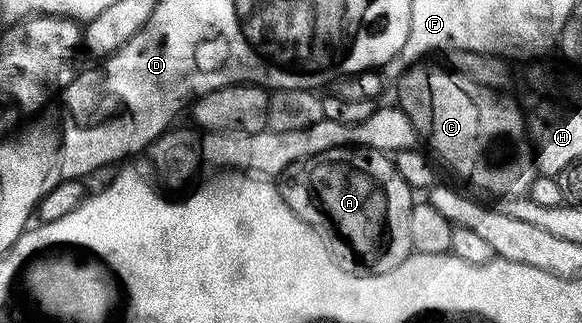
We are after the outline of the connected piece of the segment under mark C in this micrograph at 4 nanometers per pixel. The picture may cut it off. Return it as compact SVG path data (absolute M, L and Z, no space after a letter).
M413 65L400 76L398 82L395 84L396 95L400 100L398 100L398 106L401 111L406 113L406 117L410 117L410 121L416 126L417 132L422 136L426 142L432 146L431 154L435 156L441 164L445 163L458 178L464 183L469 183L472 187L477 187L480 191L485 191L488 195L501 195L504 199L509 199L509 201L515 200L517 197L527 196L528 191L532 187L532 182L536 179L538 174L536 169L536 160L534 158L534 148L532 146L532 141L528 133L526 126L526 115L525 112L520 112L514 104L508 99L503 99L501 92L499 90L493 89L491 87L483 87L478 85L474 81L470 81L464 75L459 75L457 71L449 69L447 66L441 65L441 67L424 67L425 65Z

